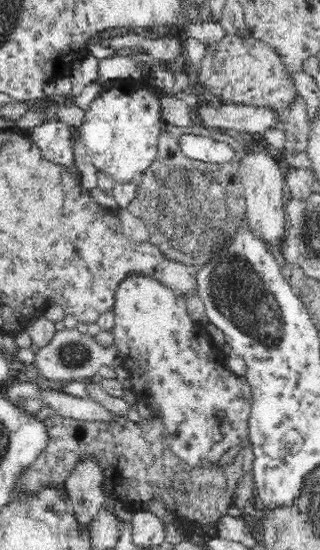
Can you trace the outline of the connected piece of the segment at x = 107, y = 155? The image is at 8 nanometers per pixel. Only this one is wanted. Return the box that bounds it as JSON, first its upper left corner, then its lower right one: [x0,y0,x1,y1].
[75,80,165,185]

